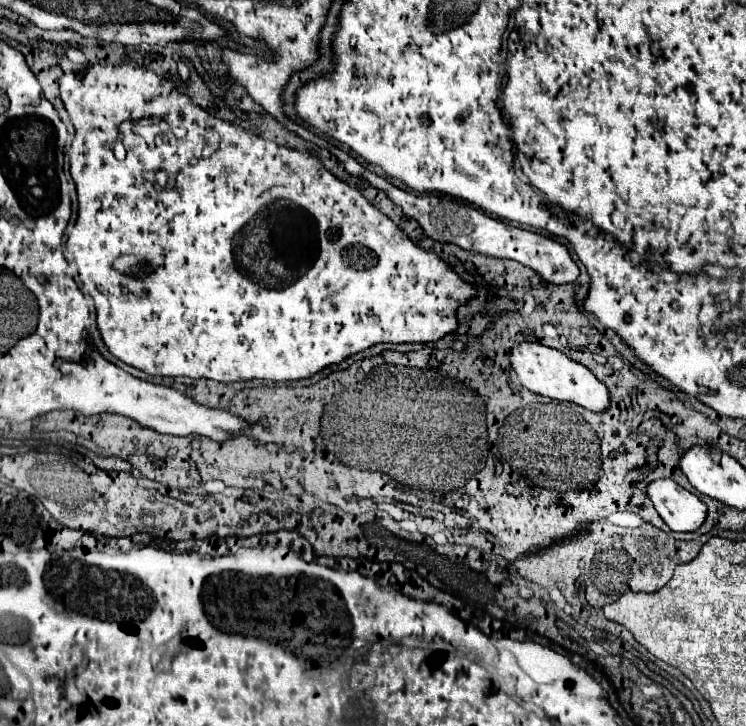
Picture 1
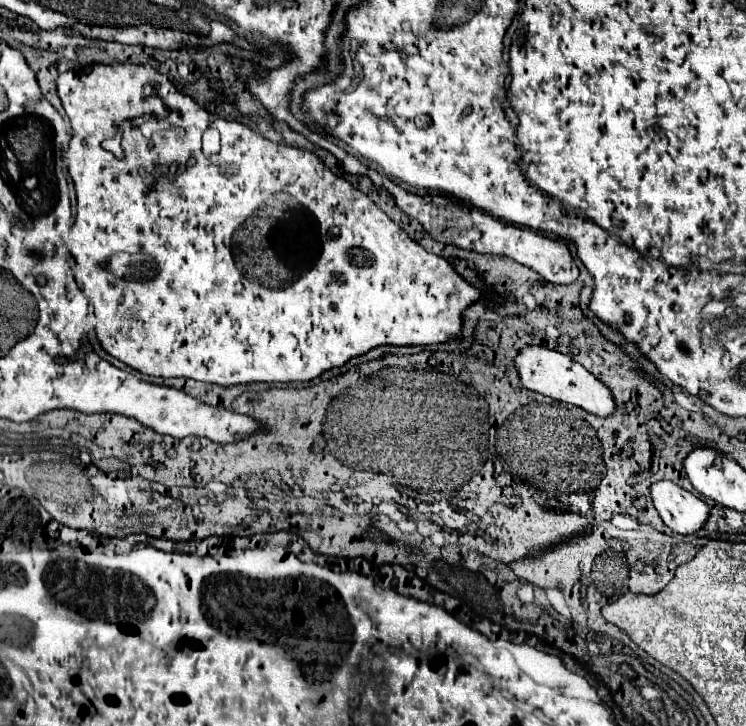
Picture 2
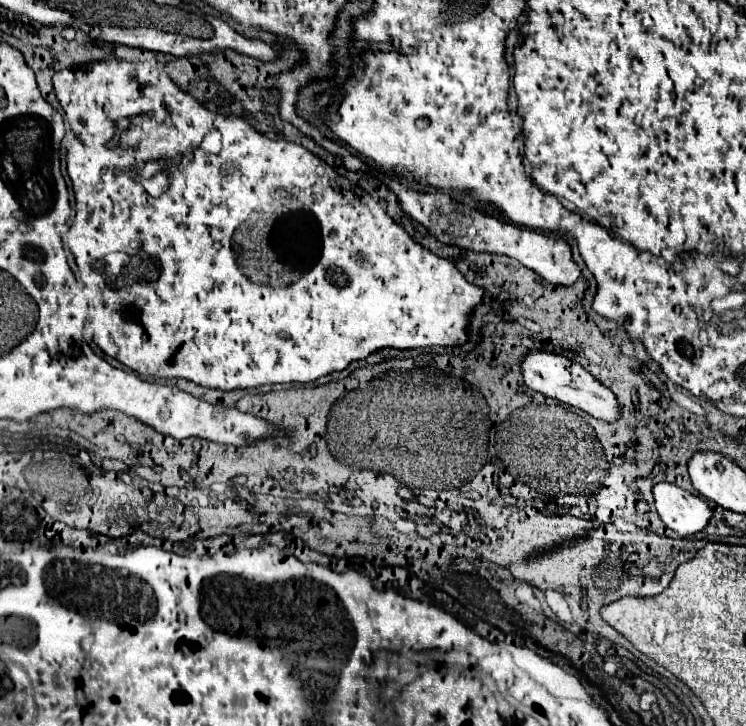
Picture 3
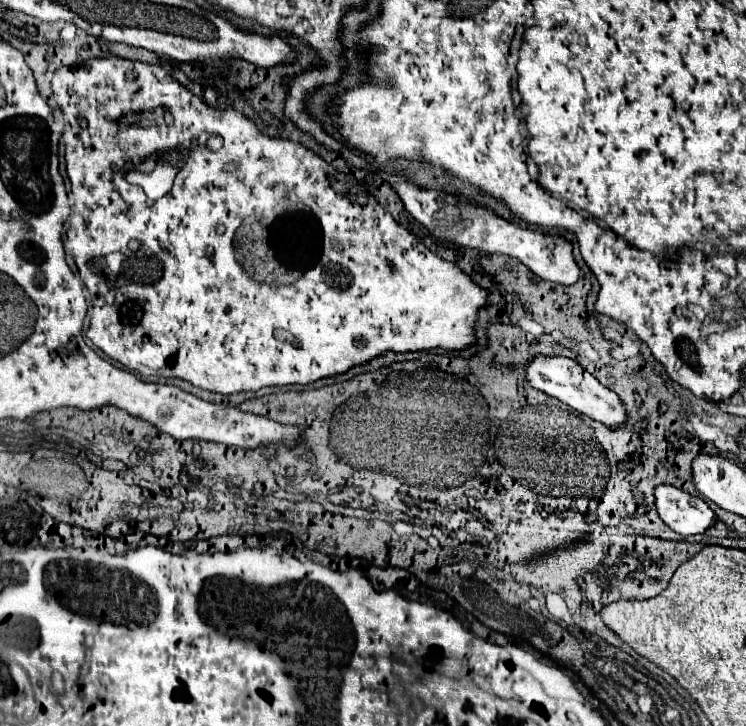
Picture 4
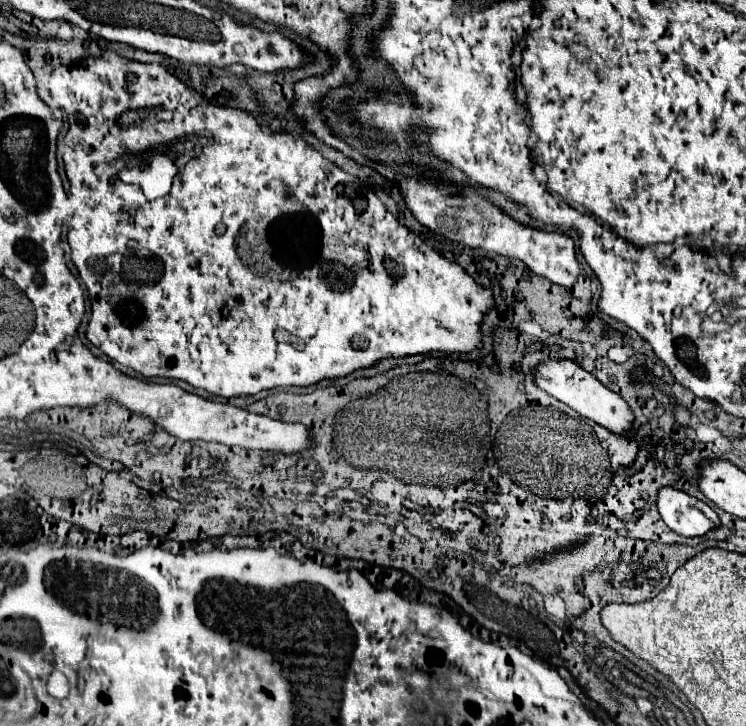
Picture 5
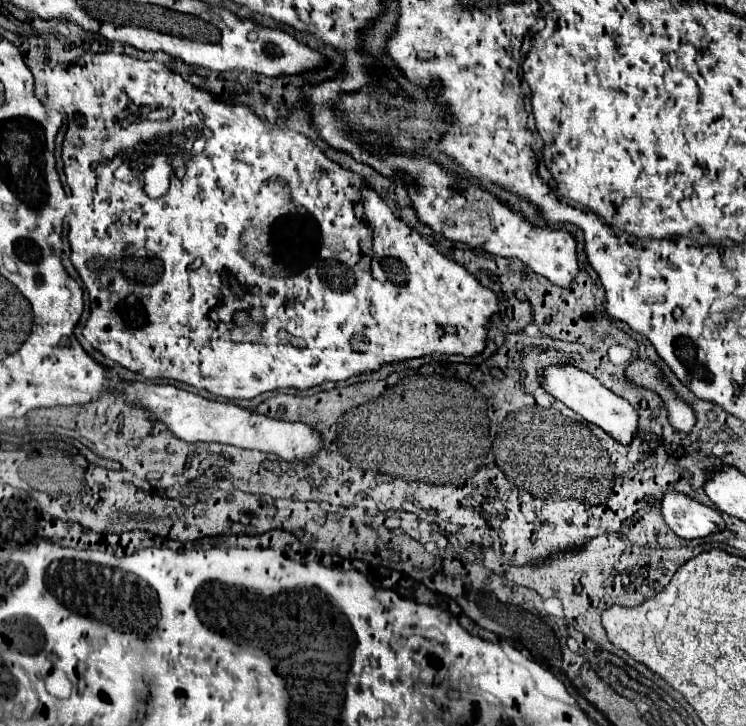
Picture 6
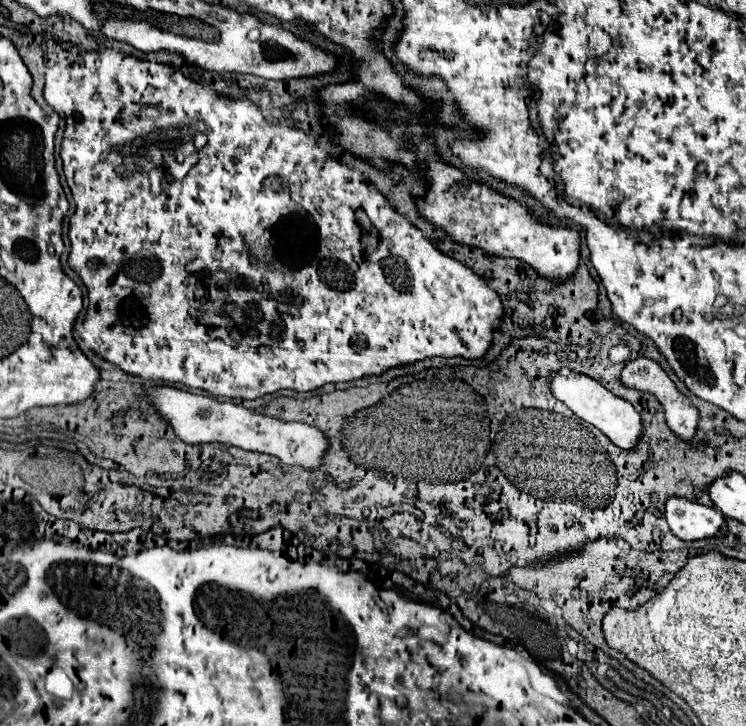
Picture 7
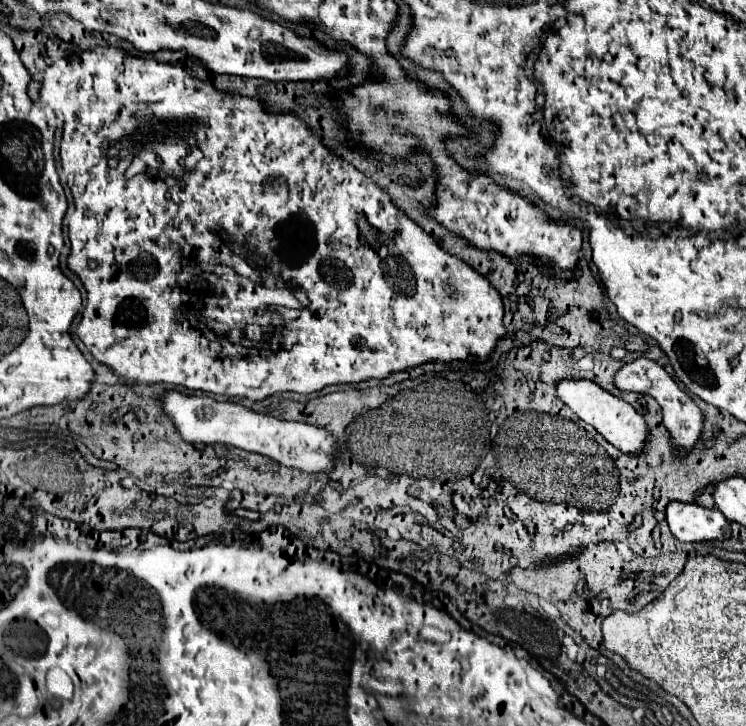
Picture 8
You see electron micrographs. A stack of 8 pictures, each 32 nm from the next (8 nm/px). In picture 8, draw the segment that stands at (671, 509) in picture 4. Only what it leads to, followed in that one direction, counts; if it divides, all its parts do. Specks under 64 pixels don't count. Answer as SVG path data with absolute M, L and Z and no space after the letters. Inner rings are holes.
M670 502L666 506L666 520L672 534L682 542L724 540L730 534L730 524L718 508L704 508L700 504Z

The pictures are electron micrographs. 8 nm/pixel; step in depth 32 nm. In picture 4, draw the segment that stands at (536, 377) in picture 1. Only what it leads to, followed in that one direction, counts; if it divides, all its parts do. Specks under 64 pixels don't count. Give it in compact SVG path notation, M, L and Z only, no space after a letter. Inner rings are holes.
M534 356L530 362L526 362L526 380L532 388L568 404L570 408L578 410L580 414L586 414L606 426L618 426L624 422L626 412L622 406L622 400L606 386L602 386L590 372L586 372L578 362L562 356Z

